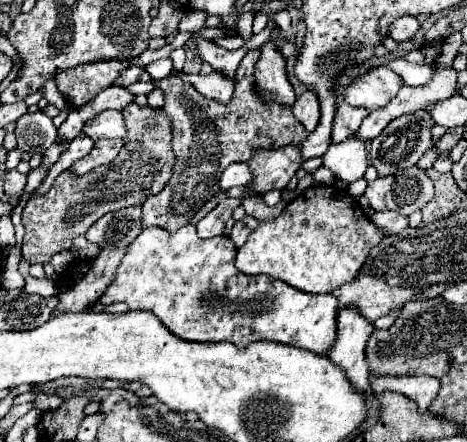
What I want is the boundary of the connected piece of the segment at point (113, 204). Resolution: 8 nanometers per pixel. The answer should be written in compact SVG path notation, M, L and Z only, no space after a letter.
M131 103L123 109L123 117L129 135L113 165L101 165L101 169L93 169L93 173L85 173L85 177L69 177L65 171L53 181L45 195L31 195L27 199L21 217L25 227L23 259L29 265L49 263L53 255L71 249L73 239L83 235L99 217L121 207L141 205L145 197L159 193L169 181L175 157L169 147L171 125L163 109L141 109Z

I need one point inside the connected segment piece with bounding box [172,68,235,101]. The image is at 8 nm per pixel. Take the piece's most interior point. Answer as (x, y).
(215, 85)

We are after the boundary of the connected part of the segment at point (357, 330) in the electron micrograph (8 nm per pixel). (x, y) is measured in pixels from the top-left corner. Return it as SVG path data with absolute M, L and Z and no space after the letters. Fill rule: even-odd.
M343 309L337 319L337 339L329 351L329 359L343 369L349 383L371 401L374 393L369 387L365 345L373 333L373 323L365 321L355 309Z

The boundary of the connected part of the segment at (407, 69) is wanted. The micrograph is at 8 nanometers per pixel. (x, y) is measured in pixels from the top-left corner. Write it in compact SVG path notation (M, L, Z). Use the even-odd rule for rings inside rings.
M397 57L389 59L387 67L393 69L397 75L401 75L403 81L413 87L425 85L429 81L431 69L433 69L433 65L429 65L429 63L427 65L413 65L413 63L407 63L405 59L397 59Z

